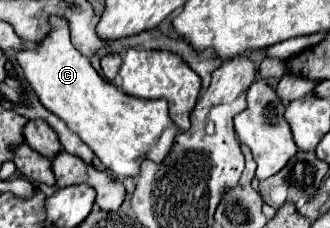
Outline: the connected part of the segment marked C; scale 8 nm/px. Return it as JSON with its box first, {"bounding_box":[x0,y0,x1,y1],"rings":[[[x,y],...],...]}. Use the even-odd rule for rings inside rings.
{"bounding_box":[18,16,178,178],"rings":[[[52,16],[52,32],[36,48],[18,52],[18,64],[40,102],[60,116],[72,132],[100,158],[100,162],[120,178],[140,174],[140,164],[152,160],[160,164],[172,150],[178,126],[172,122],[166,100],[142,100],[128,96],[104,80],[70,42],[66,20]]]}

